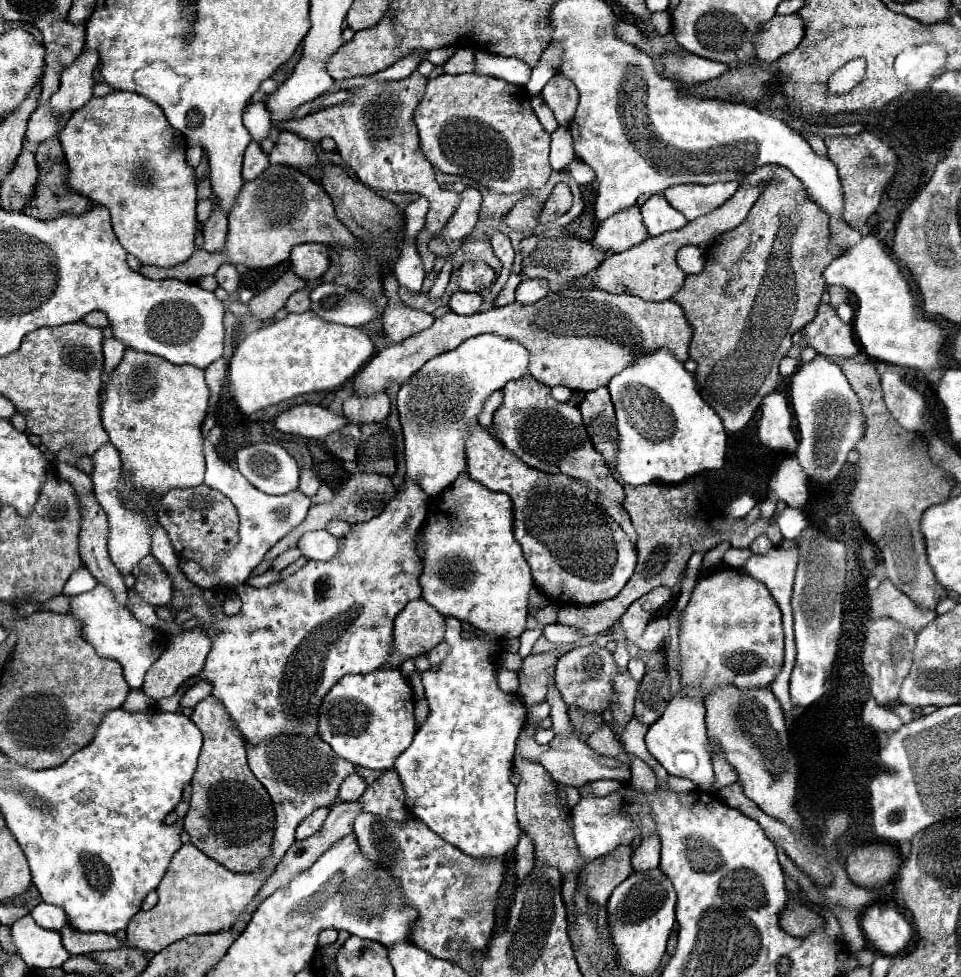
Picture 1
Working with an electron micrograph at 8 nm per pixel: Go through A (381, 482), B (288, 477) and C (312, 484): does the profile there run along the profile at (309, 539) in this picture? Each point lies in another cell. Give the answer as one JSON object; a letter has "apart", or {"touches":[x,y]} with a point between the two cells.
{"A":{"touches":[307,532]},"B":"apart","C":"apart"}

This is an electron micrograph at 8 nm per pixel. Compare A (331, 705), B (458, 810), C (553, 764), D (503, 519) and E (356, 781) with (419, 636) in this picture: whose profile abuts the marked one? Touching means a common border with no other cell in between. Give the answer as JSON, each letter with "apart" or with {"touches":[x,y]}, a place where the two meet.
{"A":{"touches":[392,667]},"B":{"touches":[445,629]},"C":"apart","D":{"touches":[434,607]},"E":"apart"}

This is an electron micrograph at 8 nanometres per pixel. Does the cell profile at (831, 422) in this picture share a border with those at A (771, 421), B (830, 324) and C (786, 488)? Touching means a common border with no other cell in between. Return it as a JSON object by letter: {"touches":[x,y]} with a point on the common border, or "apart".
{"A":{"touches":[791,406]},"B":{"touches":[826,356]},"C":{"touches":[801,467]}}

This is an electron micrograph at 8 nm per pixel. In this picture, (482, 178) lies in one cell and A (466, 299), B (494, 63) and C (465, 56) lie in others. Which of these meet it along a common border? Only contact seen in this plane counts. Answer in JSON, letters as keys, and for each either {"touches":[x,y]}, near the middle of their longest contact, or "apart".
{"A":"apart","B":{"touches":[499,78]},"C":{"touches":[458,74]}}

